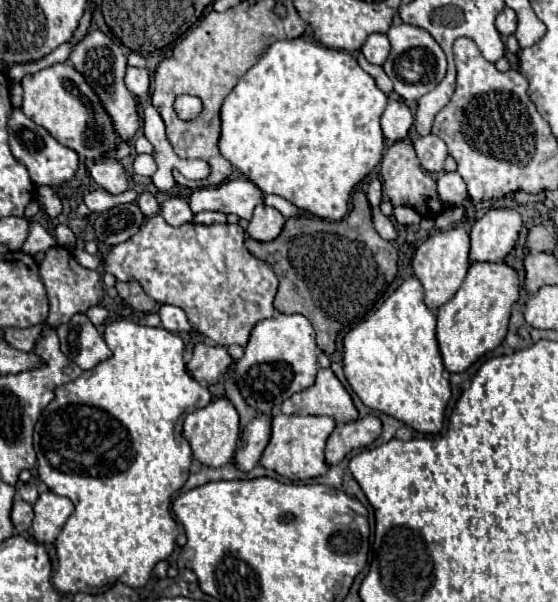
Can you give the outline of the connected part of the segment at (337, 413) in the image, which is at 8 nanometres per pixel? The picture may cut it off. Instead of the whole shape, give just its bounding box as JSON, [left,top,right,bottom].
[281,369,359,423]

